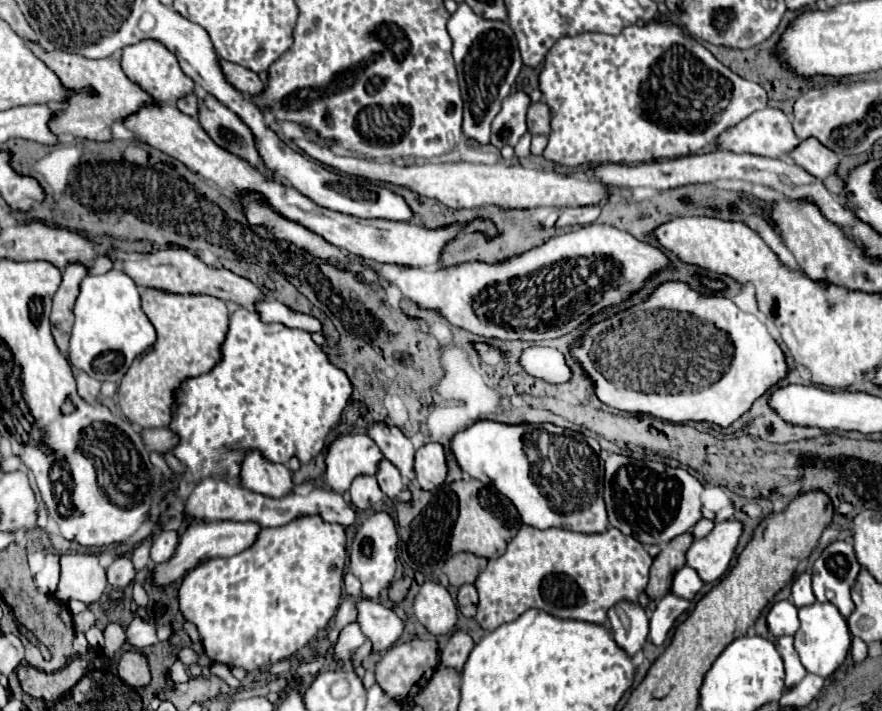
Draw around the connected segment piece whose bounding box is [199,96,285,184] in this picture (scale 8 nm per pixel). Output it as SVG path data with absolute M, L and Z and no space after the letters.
M207 96L199 102L199 124L217 146L241 156L251 166L259 168L267 178L285 184L285 180L277 180L277 176L261 164L261 156L257 156L257 146L253 144L253 132L249 132L249 128L241 124L241 118L225 108L217 98Z

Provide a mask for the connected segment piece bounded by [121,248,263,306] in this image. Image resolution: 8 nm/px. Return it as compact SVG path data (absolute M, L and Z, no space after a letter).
M183 248L157 250L143 258L123 260L121 270L129 274L139 288L155 288L155 290L163 290L169 294L209 294L225 302L237 302L241 306L251 306L263 296L261 290L247 278L241 278L233 274L231 270L215 270L203 264L197 256L193 256L189 250L183 250Z

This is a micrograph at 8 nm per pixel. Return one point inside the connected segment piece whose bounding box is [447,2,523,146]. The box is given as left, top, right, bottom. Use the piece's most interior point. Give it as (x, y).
(486, 55)

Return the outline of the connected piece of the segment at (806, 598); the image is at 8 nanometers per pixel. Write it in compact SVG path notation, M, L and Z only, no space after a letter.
M803 572L791 586L791 600L797 608L801 606L809 606L815 602L815 596L813 596L813 590L811 590L811 574L809 572Z

